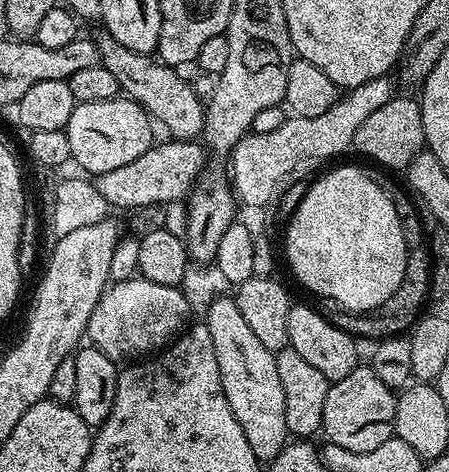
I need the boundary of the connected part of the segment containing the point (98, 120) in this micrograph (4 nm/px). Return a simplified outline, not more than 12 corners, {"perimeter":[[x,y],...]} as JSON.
{"perimeter":[[131,99],[78,104],[64,129],[72,163],[100,174],[155,143]]}

